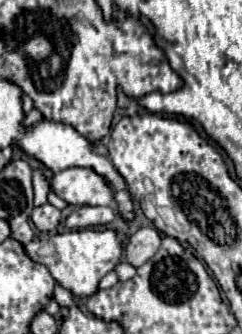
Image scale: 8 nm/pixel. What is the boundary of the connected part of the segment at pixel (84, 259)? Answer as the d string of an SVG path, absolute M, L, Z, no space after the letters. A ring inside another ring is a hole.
M82 229L82 231L66 231L56 233L46 239L34 239L26 247L26 253L32 261L42 263L50 275L56 279L56 283L64 289L68 289L74 297L90 297L98 291L100 279L110 273L118 261L122 259L122 249L118 243L118 237L110 229Z

